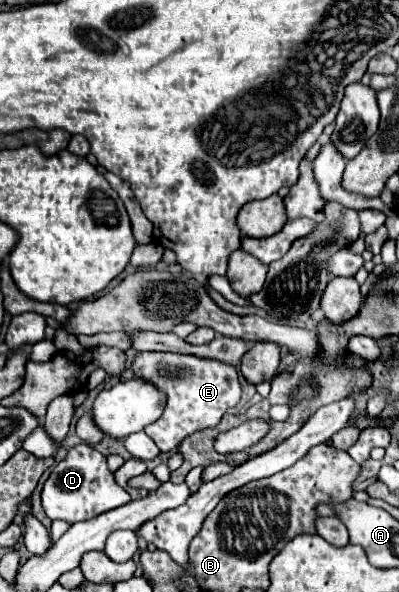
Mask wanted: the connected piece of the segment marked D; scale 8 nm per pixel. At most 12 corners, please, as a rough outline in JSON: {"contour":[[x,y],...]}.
{"contour":[[80,443],[52,469],[44,513],[70,525],[130,501]]}

